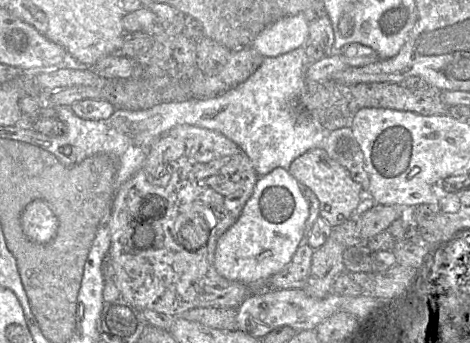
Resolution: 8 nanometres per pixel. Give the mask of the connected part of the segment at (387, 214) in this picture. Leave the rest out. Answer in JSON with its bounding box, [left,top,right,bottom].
[359,204,416,241]

